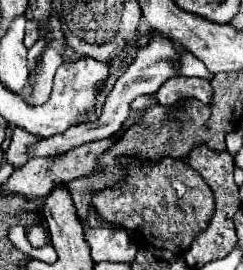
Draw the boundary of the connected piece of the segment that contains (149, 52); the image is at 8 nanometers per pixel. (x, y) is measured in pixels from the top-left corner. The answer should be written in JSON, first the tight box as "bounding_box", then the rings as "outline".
{"bounding_box":[30,35,180,157],"outline":[[[154,35],[152,41],[138,51],[138,55],[134,57],[134,61],[128,65],[128,69],[118,77],[116,85],[112,87],[112,91],[108,93],[108,101],[102,109],[100,121],[98,123],[88,123],[88,125],[74,125],[68,127],[68,131],[48,137],[48,139],[40,139],[36,145],[30,147],[30,157],[52,157],[52,155],[62,155],[66,151],[70,151],[76,145],[88,143],[88,141],[98,141],[98,139],[106,139],[110,135],[114,135],[116,131],[122,129],[128,111],[130,111],[130,101],[134,101],[140,95],[152,95],[156,93],[168,79],[178,77],[178,61],[180,61],[180,49],[172,45],[170,39],[162,37],[162,35]]]}

